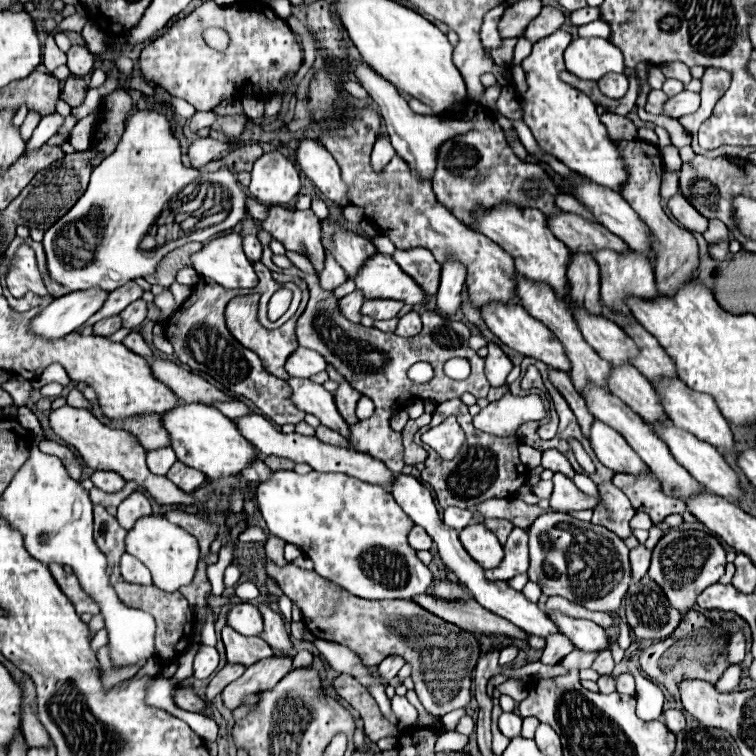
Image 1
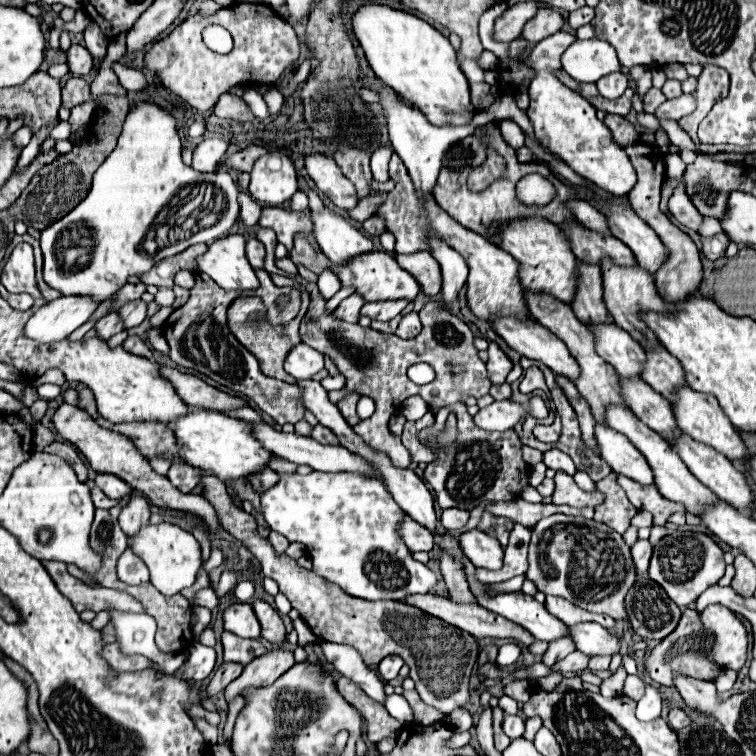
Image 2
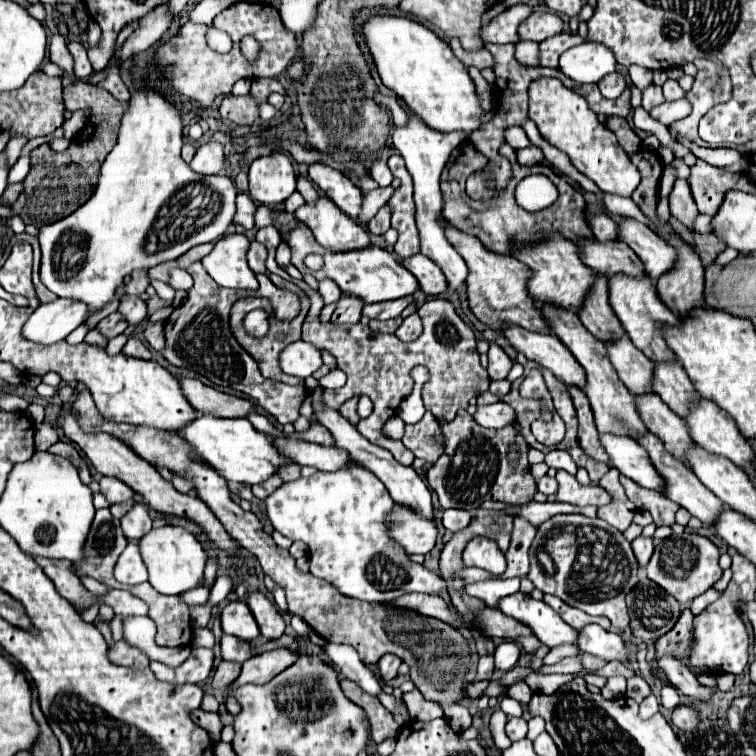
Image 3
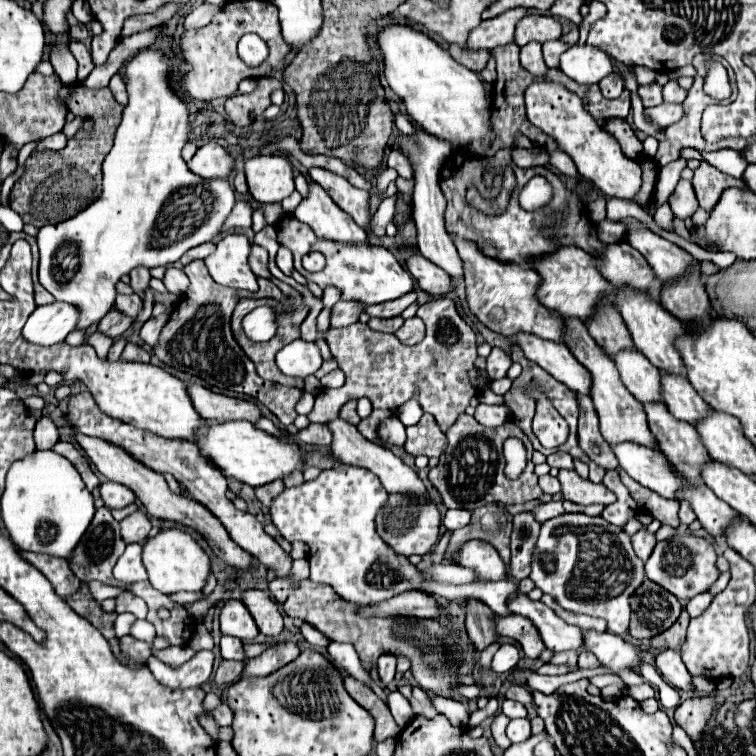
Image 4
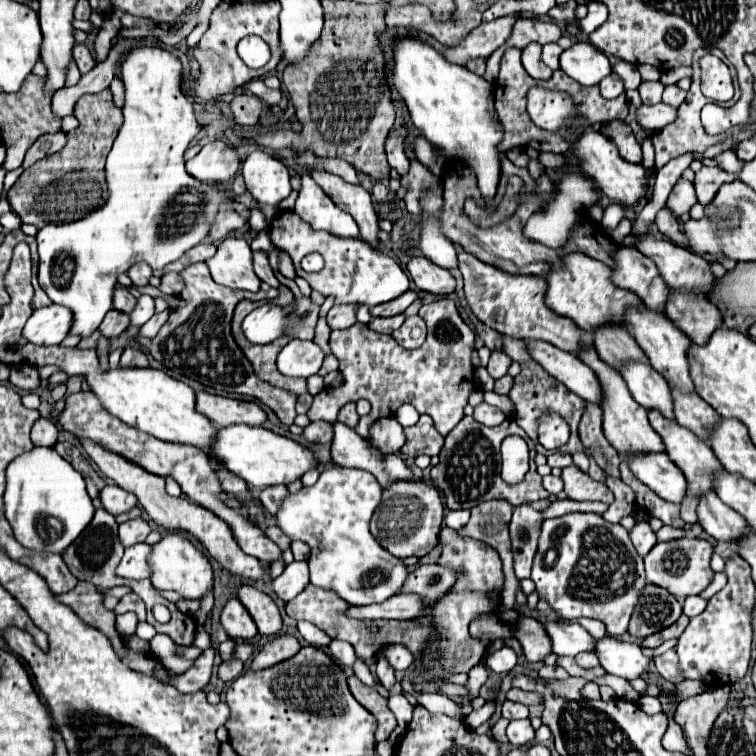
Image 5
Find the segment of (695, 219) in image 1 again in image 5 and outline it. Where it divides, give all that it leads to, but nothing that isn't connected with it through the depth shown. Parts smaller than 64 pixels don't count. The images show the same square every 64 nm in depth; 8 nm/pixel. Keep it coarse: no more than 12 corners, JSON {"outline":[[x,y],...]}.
{"outline":[[676,182],[668,208],[676,214],[688,214],[696,204],[692,182]]}

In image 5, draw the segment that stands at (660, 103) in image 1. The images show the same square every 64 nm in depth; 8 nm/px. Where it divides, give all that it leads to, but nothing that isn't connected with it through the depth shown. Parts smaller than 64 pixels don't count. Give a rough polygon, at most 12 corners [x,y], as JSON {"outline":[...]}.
{"outline":[[642,82],[638,92],[644,104],[662,100],[662,82]]}

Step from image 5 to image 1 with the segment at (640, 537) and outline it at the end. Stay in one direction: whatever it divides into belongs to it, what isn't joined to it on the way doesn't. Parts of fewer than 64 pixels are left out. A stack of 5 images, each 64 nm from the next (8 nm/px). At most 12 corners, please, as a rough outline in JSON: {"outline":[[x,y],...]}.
{"outline":[[642,544],[630,550],[630,574],[634,582],[646,576],[650,550]]}

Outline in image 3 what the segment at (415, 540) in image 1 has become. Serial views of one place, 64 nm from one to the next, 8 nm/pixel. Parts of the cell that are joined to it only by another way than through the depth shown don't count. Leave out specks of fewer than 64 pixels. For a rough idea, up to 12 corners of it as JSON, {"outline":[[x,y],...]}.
{"outline":[[404,506],[390,514],[390,536],[408,554],[428,554],[436,522]]}

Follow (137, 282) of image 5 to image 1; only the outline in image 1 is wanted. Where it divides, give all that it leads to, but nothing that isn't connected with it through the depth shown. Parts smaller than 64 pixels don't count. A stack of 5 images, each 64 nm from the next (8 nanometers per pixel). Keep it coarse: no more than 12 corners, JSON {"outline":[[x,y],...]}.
{"outline":[[136,282],[110,292],[108,302],[86,324],[118,316],[142,296]]}

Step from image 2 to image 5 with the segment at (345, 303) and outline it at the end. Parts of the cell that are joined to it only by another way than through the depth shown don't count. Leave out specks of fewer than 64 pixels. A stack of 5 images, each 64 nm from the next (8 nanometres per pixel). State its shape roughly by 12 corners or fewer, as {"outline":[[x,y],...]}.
{"outline":[[338,304],[328,312],[332,330],[356,324],[356,304]]}

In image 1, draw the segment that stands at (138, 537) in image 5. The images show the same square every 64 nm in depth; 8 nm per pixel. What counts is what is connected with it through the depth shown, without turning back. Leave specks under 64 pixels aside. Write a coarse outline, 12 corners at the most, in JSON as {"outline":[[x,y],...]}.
{"outline":[[132,492],[118,506],[118,522],[132,530],[136,518],[150,514],[150,500]]}

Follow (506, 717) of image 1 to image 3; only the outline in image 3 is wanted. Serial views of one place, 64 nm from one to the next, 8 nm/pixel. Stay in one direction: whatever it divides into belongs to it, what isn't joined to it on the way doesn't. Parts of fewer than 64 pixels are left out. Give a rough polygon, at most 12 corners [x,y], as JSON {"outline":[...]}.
{"outline":[[508,718],[506,734],[512,742],[526,738],[524,718]]}

